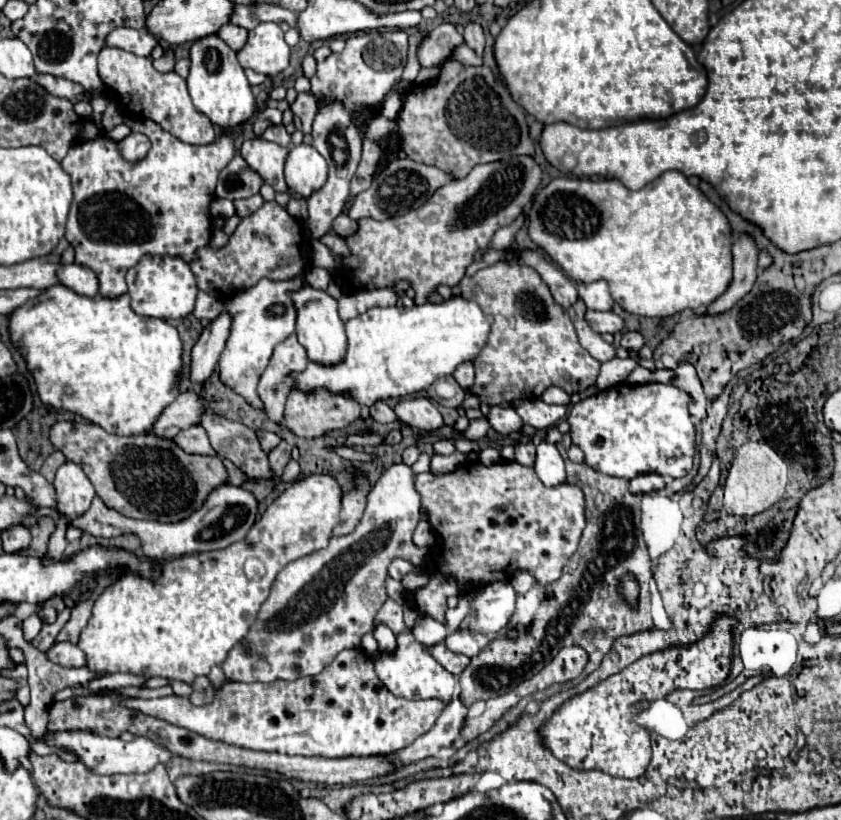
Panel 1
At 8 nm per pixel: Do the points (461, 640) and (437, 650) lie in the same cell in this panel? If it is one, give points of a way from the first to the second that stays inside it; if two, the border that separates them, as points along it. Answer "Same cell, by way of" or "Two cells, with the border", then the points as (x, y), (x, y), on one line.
Two cells, with the border (444, 642), (446, 647), (450, 649), (450, 651), (462, 655), (467, 655), (469, 658), (471, 658)

